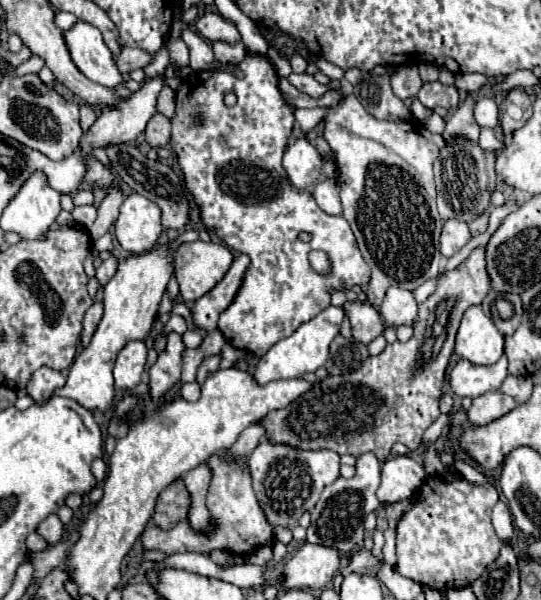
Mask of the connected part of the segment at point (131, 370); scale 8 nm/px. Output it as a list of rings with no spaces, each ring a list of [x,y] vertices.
[[[131,341],[127,343],[117,361],[115,361],[115,387],[117,389],[133,389],[141,383],[141,375],[145,371],[147,361],[147,347],[145,341]]]

